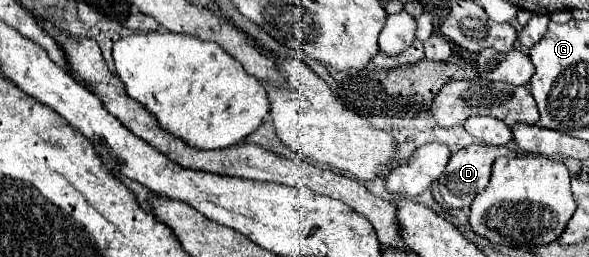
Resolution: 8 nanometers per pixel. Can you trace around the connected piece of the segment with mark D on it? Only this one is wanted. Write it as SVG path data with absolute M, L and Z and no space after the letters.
M473 143L457 153L451 155L443 175L439 177L439 189L441 189L441 197L445 199L445 203L449 207L469 207L471 201L481 193L485 191L485 187L489 185L489 177L491 177L491 167L493 167L493 161L497 157L501 156L514 156L515 151L507 149L507 147L489 147L489 145L483 145L483 143Z

